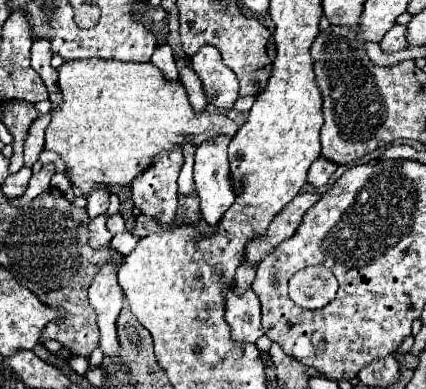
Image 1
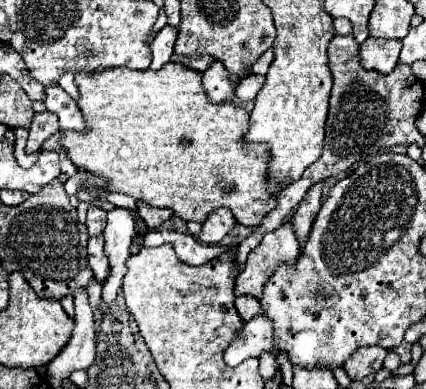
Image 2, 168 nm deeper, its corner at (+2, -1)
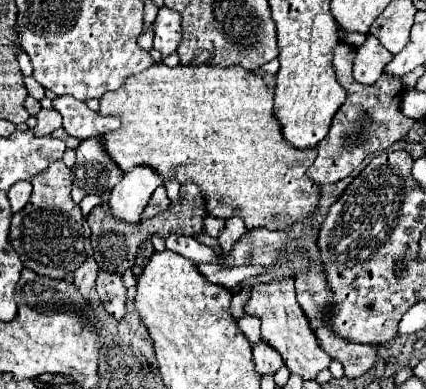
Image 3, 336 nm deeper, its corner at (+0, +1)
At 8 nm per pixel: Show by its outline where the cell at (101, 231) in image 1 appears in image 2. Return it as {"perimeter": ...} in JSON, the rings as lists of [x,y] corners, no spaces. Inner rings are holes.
{"perimeter":[[[92,236],[88,240],[88,264],[96,274],[96,280],[102,284],[108,276],[108,260],[104,256],[104,240],[102,236]]]}

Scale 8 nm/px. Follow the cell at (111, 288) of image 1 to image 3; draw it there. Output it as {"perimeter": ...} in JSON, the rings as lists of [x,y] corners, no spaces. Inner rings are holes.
{"perimeter":[[[134,166],[134,170],[126,172],[118,186],[112,188],[108,202],[112,214],[128,224],[140,222],[140,214],[158,186],[162,186],[162,178],[158,178],[154,168]]]}

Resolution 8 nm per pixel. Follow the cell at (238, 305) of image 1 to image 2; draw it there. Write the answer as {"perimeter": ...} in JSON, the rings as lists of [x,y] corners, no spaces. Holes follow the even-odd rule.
{"perimeter":[[[254,316],[252,320],[246,320],[240,332],[236,334],[236,340],[228,344],[224,350],[224,362],[228,366],[238,366],[242,360],[250,356],[260,356],[260,352],[270,350],[276,354],[274,338],[272,338],[272,322],[266,316]]]}

